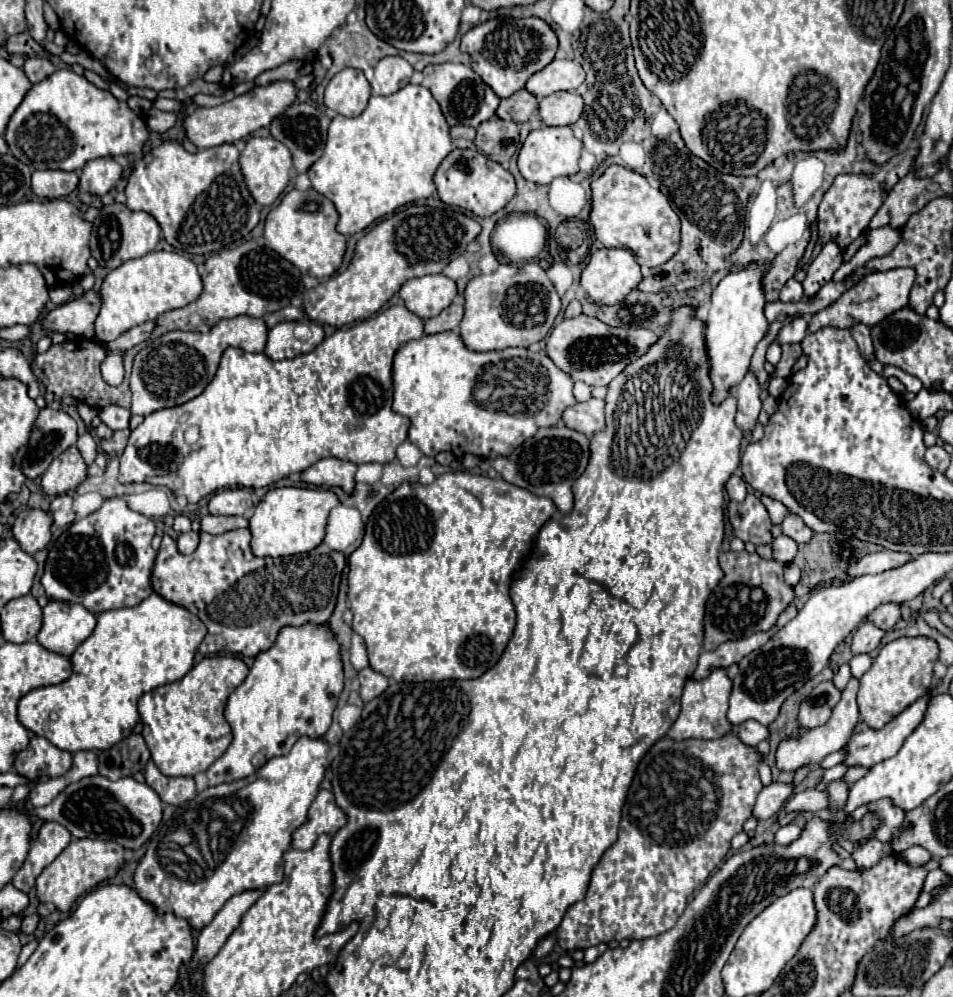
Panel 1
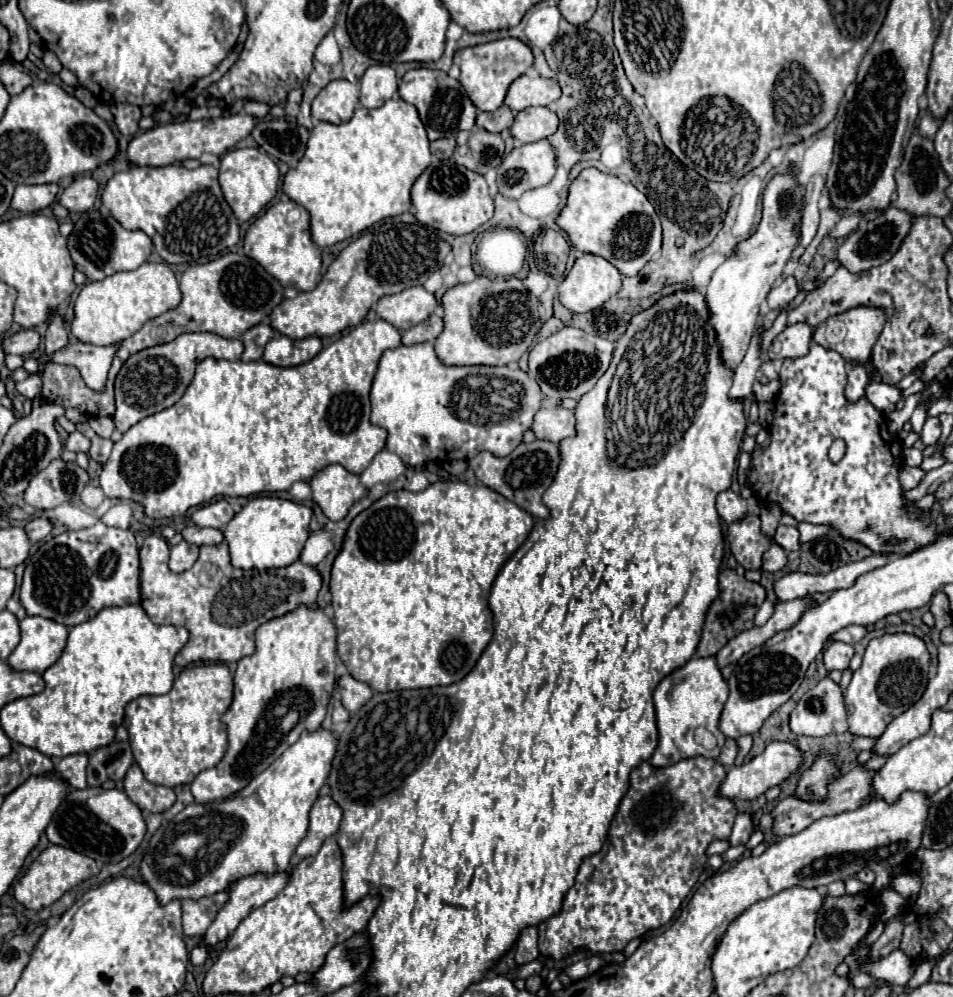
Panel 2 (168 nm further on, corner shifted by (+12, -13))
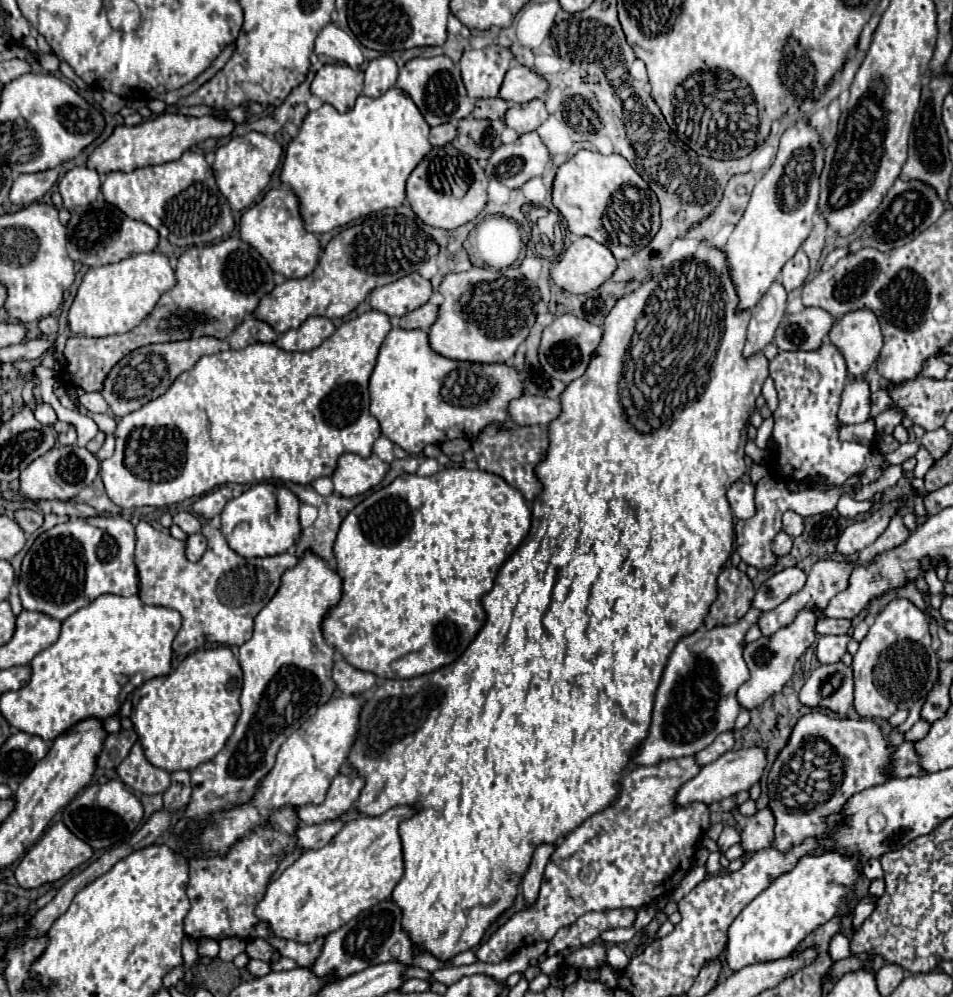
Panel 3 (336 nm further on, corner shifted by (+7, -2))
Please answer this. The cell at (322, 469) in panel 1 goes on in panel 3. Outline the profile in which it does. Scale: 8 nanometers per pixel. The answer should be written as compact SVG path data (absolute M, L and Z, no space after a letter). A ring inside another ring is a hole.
M343 454L331 480L335 484L335 492L341 492L341 496L357 496L377 486L387 470L389 464L379 460L375 454L371 454L369 458L361 458L357 454Z

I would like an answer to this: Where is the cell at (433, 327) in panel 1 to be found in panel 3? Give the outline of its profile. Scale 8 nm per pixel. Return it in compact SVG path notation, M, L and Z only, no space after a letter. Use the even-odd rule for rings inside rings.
M427 302L427 304L419 306L417 310L407 312L405 316L401 316L399 326L401 328L409 328L409 330L411 328L419 328L419 330L425 330L427 332L431 328L433 320L437 320L437 306L431 304L431 302Z

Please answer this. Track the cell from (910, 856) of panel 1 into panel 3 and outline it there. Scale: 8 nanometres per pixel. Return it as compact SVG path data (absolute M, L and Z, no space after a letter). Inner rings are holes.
M871 896L861 898L861 902L857 904L855 914L853 914L853 924L861 924L861 920L865 920L869 916L869 912L873 912L873 904L875 904L875 898L871 898Z

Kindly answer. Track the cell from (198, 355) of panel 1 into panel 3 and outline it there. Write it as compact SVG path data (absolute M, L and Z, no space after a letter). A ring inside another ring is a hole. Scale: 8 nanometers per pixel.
M197 338L197 340L183 340L183 342L167 342L167 344L149 344L143 346L135 352L131 352L129 356L125 356L123 360L119 360L111 372L107 374L103 388L101 388L101 396L107 400L111 412L121 418L141 406L145 406L149 400L165 394L165 390L173 384L173 380L185 372L191 370L197 360L205 354L213 354L213 352L221 352L227 350L227 342L223 340L215 340L215 338Z

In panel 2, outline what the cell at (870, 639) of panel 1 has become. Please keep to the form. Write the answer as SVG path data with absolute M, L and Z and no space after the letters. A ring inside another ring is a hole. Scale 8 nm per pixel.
M834 641L826 647L824 651L824 665L828 671L832 669L838 669L838 671L844 671L848 669L850 665L850 659L854 657L854 647L848 645L848 643L840 643L840 641Z

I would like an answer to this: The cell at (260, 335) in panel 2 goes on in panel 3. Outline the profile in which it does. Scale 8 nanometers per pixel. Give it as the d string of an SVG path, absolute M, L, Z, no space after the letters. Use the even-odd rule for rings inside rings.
M247 316L235 328L235 332L229 336L229 346L233 350L239 350L239 348L247 348L249 344L255 344L255 342L275 342L275 338L277 338L277 334L269 324L255 320L253 316Z

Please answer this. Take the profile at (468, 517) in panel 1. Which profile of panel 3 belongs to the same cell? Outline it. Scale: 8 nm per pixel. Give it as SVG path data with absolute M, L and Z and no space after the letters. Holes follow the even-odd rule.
M451 466L443 468L433 476L417 476L417 474L401 474L405 478L395 478L389 486L375 490L371 496L367 496L363 502L349 512L345 518L345 524L341 524L341 530L335 540L335 560L337 560L337 572L343 578L343 594L337 606L333 606L323 622L323 638L329 646L333 646L337 652L343 654L343 658L357 670L371 672L375 676L383 678L413 678L427 672L433 672L445 664L451 664L465 652L465 648L471 644L473 636L481 630L485 622L485 610L481 606L481 598L485 592L493 588L493 580L499 572L499 568L505 564L505 560L517 550L517 546L525 540L529 526L531 526L531 510L521 496L521 492L513 486L509 486L501 476L489 474L483 470L467 470L463 466Z

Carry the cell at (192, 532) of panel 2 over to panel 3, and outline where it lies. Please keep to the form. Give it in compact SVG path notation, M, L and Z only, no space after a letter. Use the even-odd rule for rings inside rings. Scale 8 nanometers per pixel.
M177 512L177 514L173 516L173 524L177 524L187 536L201 530L199 520L197 520L193 514L189 514L189 512Z

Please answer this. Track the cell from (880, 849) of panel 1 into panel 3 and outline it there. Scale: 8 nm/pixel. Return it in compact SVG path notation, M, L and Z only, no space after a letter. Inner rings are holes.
M871 858L865 866L863 866L863 874L869 878L869 880L877 880L877 878L883 878L883 868L879 864L877 858Z

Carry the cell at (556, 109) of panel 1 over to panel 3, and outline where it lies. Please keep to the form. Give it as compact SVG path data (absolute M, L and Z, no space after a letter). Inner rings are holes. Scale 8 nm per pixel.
M531 100L527 104L515 104L505 114L505 124L513 128L517 134L527 134L537 130L545 120L549 112L545 108L543 100Z

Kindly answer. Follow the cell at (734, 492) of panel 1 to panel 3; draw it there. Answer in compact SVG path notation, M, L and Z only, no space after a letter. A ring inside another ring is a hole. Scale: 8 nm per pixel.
M735 482L727 492L729 504L733 508L733 514L741 520L751 518L755 514L755 488L753 484Z

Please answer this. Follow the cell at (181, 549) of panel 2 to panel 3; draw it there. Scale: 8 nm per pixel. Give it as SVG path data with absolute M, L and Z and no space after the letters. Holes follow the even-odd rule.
M201 532L187 536L187 552L185 554L187 554L187 558L191 562L201 560L201 556L205 554L205 550L207 550L207 538Z

